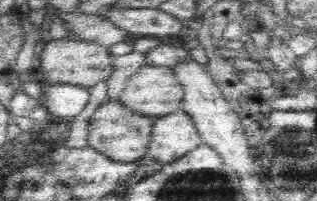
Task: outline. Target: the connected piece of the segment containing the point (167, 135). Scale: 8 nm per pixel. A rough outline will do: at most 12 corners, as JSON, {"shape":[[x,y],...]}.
{"shape":[[182,109],[155,118],[146,156],[177,162],[202,140]]}

